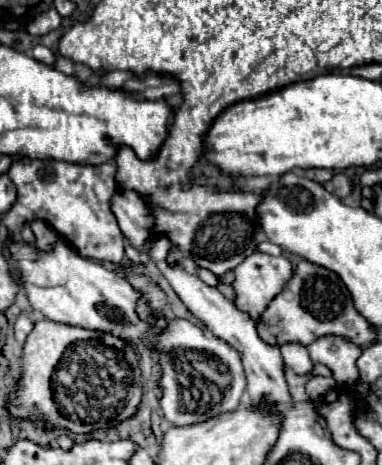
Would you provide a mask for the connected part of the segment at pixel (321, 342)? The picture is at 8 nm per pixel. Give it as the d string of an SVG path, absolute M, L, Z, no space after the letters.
M323 336L309 344L307 350L315 364L325 364L327 368L331 368L337 384L351 386L359 378L355 360L361 354L361 348L351 344L349 340L341 336Z

